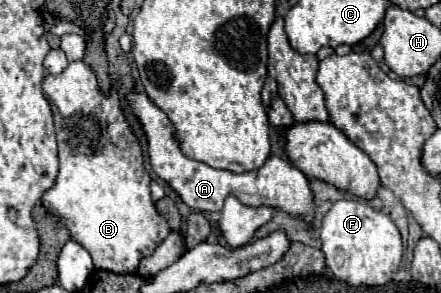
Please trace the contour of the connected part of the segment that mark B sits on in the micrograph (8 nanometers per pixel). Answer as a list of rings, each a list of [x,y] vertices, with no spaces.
[[[77,60],[69,62],[69,66],[57,76],[47,74],[43,78],[43,94],[53,108],[59,142],[59,172],[55,184],[43,194],[43,206],[67,222],[65,226],[71,232],[71,238],[91,254],[95,268],[117,274],[135,272],[141,258],[151,256],[153,250],[167,238],[169,226],[151,200],[151,176],[143,168],[141,146],[123,116],[119,92],[113,88],[105,100],[99,92],[93,70],[85,62]]]

